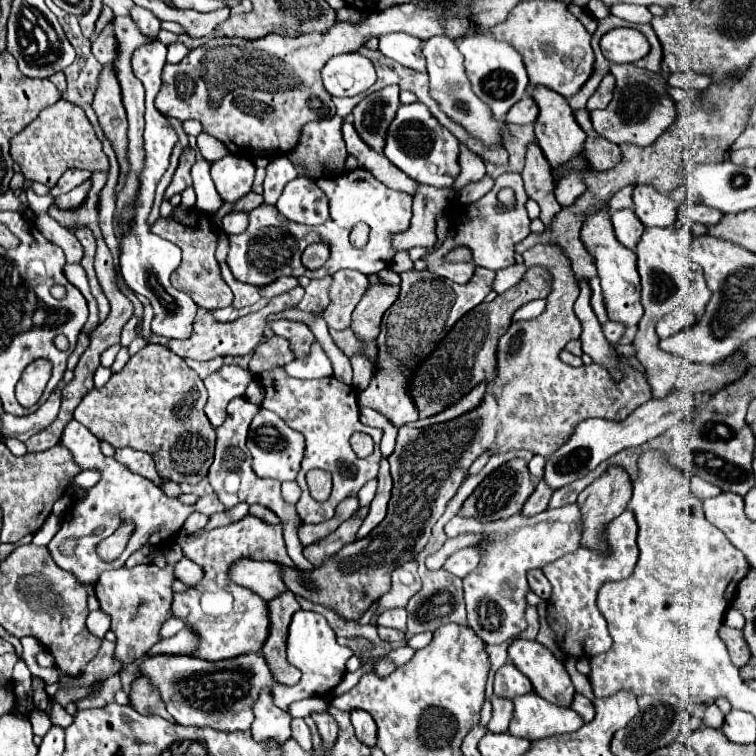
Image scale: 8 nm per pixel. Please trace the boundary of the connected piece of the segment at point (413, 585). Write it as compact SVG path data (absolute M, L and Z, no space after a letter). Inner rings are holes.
M412 559L398 567L392 573L392 589L380 597L380 607L376 613L382 613L382 609L392 607L404 607L406 601L420 589L420 575L418 575L418 561Z

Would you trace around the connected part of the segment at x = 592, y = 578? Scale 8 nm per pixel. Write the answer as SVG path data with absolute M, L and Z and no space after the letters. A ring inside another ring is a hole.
M626 509L602 529L602 537L608 545L606 555L602 555L598 549L580 545L574 553L568 553L566 557L560 557L542 569L546 579L552 583L552 595L544 615L554 633L554 643L566 657L570 653L574 659L592 659L594 655L612 647L612 639L606 633L606 621L596 607L596 595L606 581L622 581L634 573L639 557L636 529L636 519L630 509Z

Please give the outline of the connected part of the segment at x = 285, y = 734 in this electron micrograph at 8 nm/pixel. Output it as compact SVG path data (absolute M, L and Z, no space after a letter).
M260 693L260 699L254 705L254 715L256 719L250 733L256 741L272 737L278 739L278 743L284 743L290 739L290 715L272 703L270 693Z

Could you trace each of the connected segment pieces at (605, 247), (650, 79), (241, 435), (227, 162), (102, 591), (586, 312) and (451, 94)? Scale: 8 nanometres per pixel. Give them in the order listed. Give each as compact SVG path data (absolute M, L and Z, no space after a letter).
M608 207L598 211L596 215L590 215L582 227L582 241L586 249L594 255L594 263L598 269L600 285L602 285L602 297L604 307L608 313L608 319L622 323L624 327L638 325L640 317L644 315L642 303L640 303L640 277L636 271L636 253L628 251L624 245L620 245L614 237L614 229L610 225L610 213Z
M612 65L610 73L616 77L614 97L610 105L602 111L592 111L590 119L594 129L608 141L622 145L622 143L636 143L636 145L650 145L654 143L676 119L674 99L668 93L668 81L662 73L654 73L648 69L640 69L636 65Z
M236 397L228 403L228 417L220 427L216 427L216 453L214 453L214 463L210 465L210 471L208 471L208 481L210 481L214 493L224 503L226 509L234 507L240 501L244 501L248 505L260 503L260 505L266 505L268 509L272 509L284 525L284 539L286 539L288 555L292 557L292 561L298 569L306 571L306 569L312 569L312 563L302 555L302 543L296 535L298 513L296 513L294 505L288 505L282 499L280 483L276 479L262 479L250 467L250 451L246 449L246 437L248 437L248 427L250 427L250 423L252 423L252 419L256 417L258 411L260 411L260 407L246 401L244 397Z
M229 153L214 161L210 174L221 199L232 203L251 191L255 170L250 159Z
M172 545L166 551L166 567L156 565L136 565L132 569L118 569L106 571L100 575L96 583L96 597L100 601L100 609L112 617L112 631L116 633L116 657L122 665L132 663L134 659L146 655L146 651L160 641L160 627L162 623L172 617L172 583L176 581L174 565L182 557L182 549Z
M588 281L580 283L580 295L576 299L574 313L578 315L578 319L582 323L582 335L580 335L582 351L586 355L590 355L592 361L608 367L612 371L614 379L620 379L618 361L616 361L618 355L612 351L612 345L608 343L608 339L602 335L600 321L596 319L592 307L590 307L590 287L588 287Z
M444 35L430 37L424 41L424 57L428 61L428 75L430 75L430 95L440 103L442 111L454 119L456 123L464 125L472 135L482 139L486 145L494 145L502 139L502 125L504 121L494 121L490 109L486 109L486 103L482 103L470 89L470 81L464 73L462 65L462 53L458 51L456 43L450 41Z

